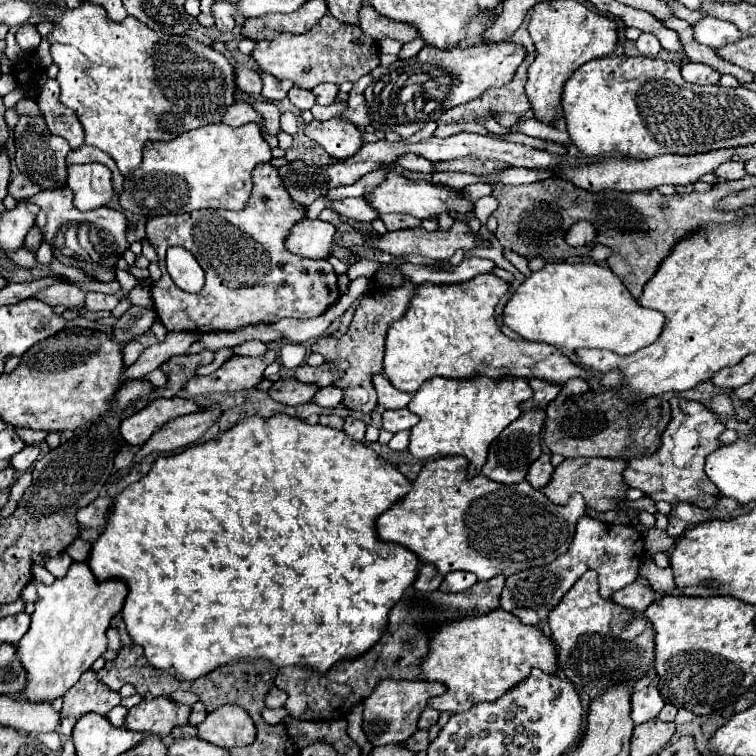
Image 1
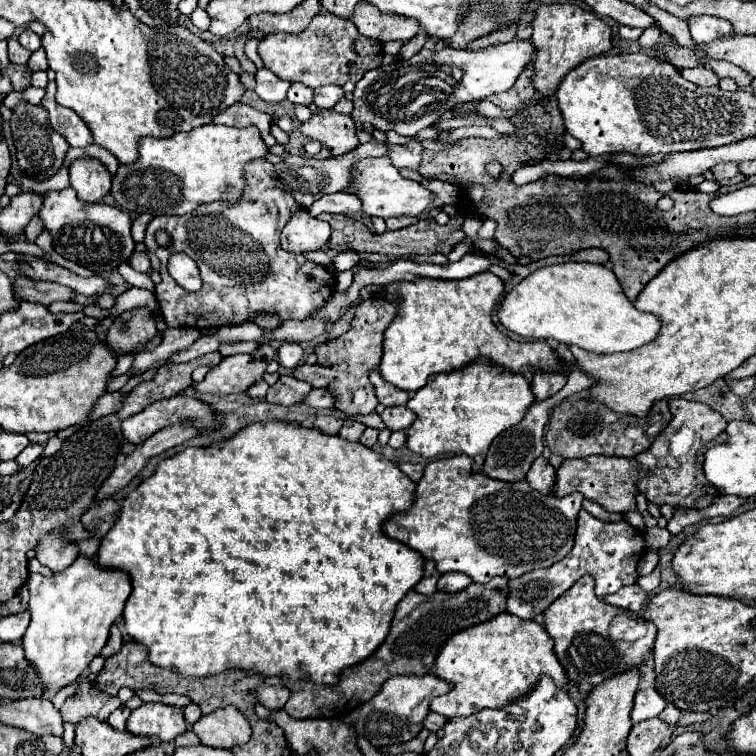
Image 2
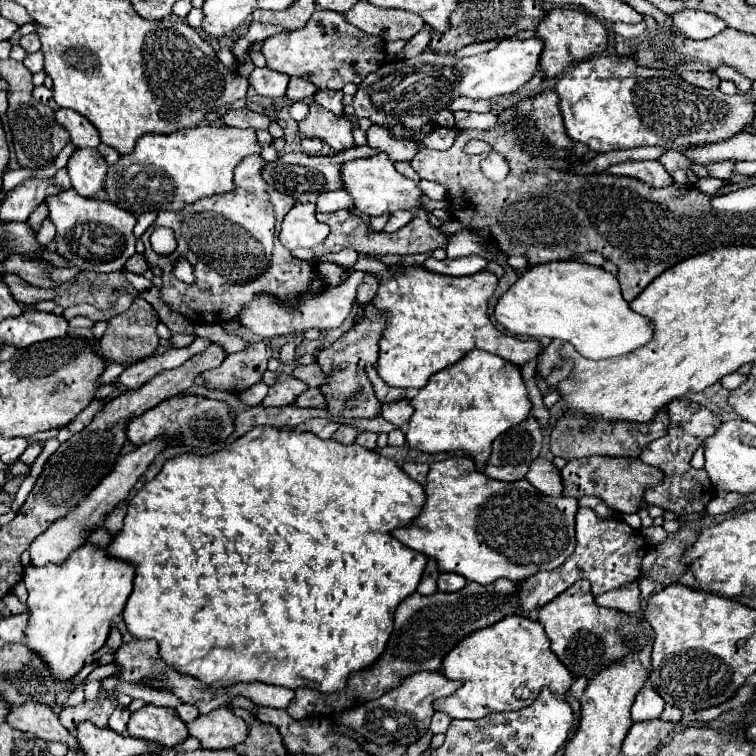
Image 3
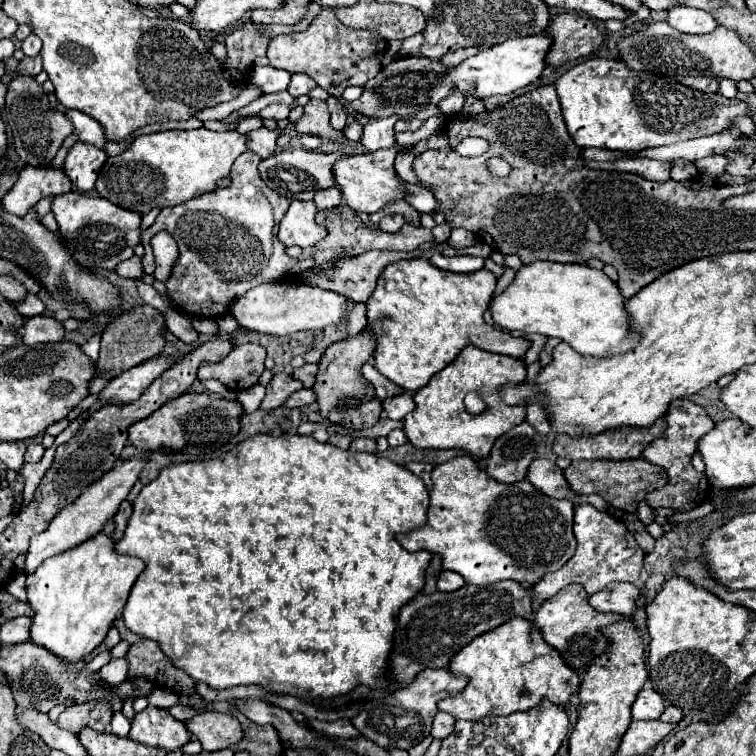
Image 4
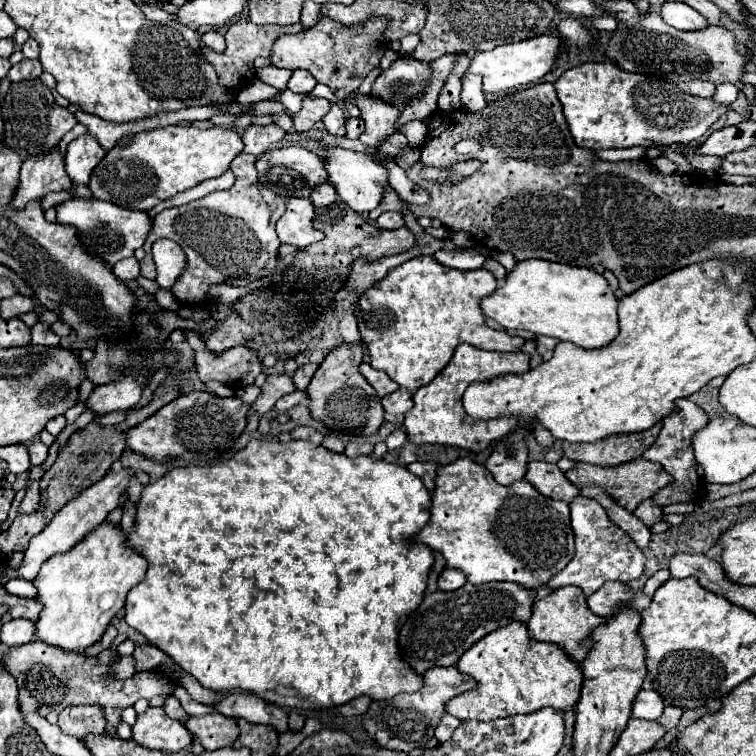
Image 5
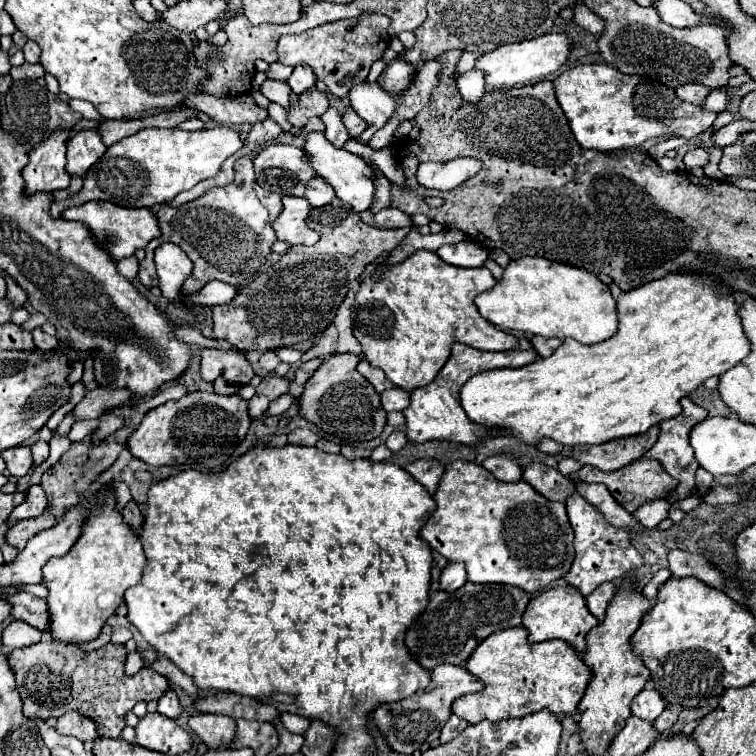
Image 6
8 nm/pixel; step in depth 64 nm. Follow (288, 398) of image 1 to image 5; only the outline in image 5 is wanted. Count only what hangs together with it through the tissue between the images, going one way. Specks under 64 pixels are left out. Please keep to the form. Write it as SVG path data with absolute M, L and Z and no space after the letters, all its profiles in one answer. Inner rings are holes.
M272 374L272 376L266 378L266 382L262 384L260 390L262 392L256 398L256 402L250 406L250 410L258 412L258 414L266 414L266 412L272 410L272 406L276 404L278 398L294 392L296 386L294 386L290 376L286 376L286 374Z

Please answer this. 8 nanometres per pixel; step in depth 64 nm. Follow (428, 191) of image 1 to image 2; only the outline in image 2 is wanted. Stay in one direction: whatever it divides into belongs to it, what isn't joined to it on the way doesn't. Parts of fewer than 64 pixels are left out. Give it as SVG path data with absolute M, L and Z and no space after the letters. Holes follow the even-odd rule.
M386 156L358 160L352 168L350 188L360 198L362 212L368 216L380 216L380 218L392 218L402 214L420 216L432 204L432 194L422 184L402 178L402 174L392 166L390 160L386 160Z

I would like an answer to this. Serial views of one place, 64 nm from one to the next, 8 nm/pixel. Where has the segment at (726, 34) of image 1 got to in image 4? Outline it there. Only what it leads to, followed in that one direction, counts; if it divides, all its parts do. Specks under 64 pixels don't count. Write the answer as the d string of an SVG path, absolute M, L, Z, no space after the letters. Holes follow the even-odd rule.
M690 6L668 8L666 22L684 34L704 34L704 32L714 32L714 28L718 28L712 16L696 8L690 8Z

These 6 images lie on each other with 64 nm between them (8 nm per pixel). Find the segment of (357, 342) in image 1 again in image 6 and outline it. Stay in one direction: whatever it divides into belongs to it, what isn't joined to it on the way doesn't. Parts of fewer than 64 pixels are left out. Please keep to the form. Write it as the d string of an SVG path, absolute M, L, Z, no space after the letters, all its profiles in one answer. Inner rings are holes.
M336 354L310 376L300 396L300 416L316 424L324 434L336 436L342 442L366 442L378 438L386 424L386 412L380 406L380 396L374 386L356 370L358 356Z

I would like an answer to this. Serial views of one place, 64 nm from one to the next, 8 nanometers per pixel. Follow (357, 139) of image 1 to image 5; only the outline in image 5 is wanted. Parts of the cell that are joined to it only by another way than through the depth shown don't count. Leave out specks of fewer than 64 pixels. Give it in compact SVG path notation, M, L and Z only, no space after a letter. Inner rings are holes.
M302 96L302 108L298 114L292 116L292 122L294 122L294 128L298 132L306 132L306 130L312 130L312 126L316 122L322 120L322 116L328 112L330 108L330 102L326 98L316 98L316 96Z

